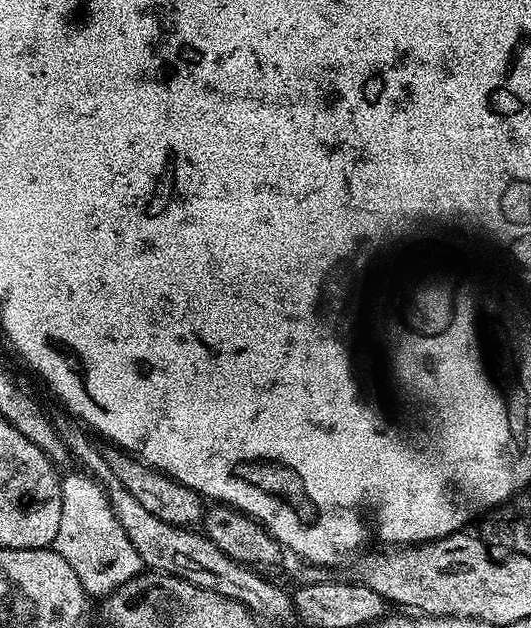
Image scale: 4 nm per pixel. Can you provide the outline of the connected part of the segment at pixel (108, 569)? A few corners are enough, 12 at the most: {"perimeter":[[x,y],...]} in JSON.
{"perimeter":[[61,481],[55,549],[88,595],[144,569],[105,491]]}

